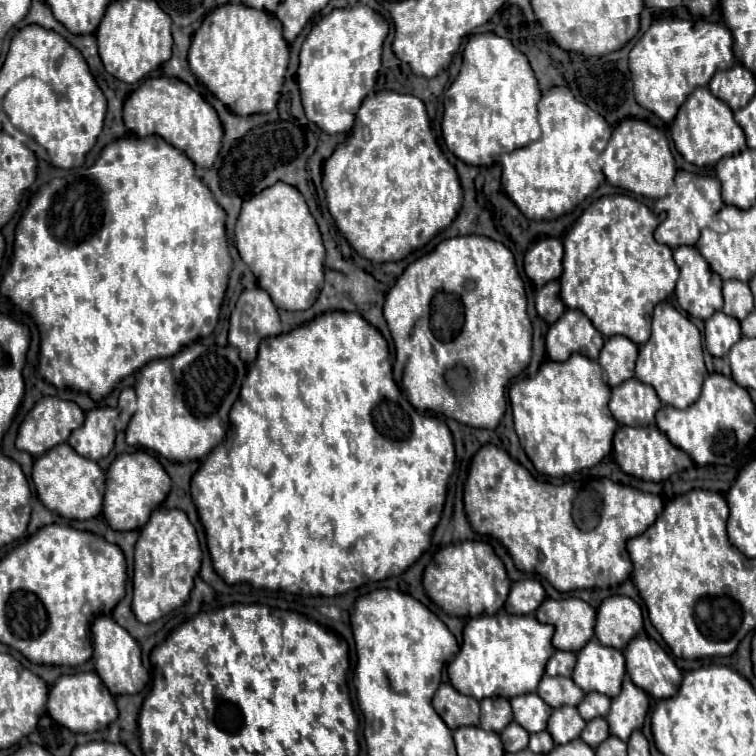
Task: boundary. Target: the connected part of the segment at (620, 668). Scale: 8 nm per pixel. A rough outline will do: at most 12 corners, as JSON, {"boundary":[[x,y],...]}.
{"boundary":[[595,637],[577,651],[573,681],[615,697],[625,657]]}

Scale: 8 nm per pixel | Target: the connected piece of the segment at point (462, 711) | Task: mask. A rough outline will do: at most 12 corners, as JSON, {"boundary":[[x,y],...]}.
{"boundary":[[449,683],[435,691],[433,709],[451,731],[479,725],[479,701]]}

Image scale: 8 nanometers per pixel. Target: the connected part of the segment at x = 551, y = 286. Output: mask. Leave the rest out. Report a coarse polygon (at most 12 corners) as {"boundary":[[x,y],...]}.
{"boundary":[[549,281],[537,291],[537,313],[551,325],[565,305],[559,281]]}

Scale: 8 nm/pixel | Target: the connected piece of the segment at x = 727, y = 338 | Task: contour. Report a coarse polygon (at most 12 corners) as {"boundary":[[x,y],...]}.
{"boundary":[[723,311],[705,321],[707,351],[725,357],[741,339],[739,321]]}

